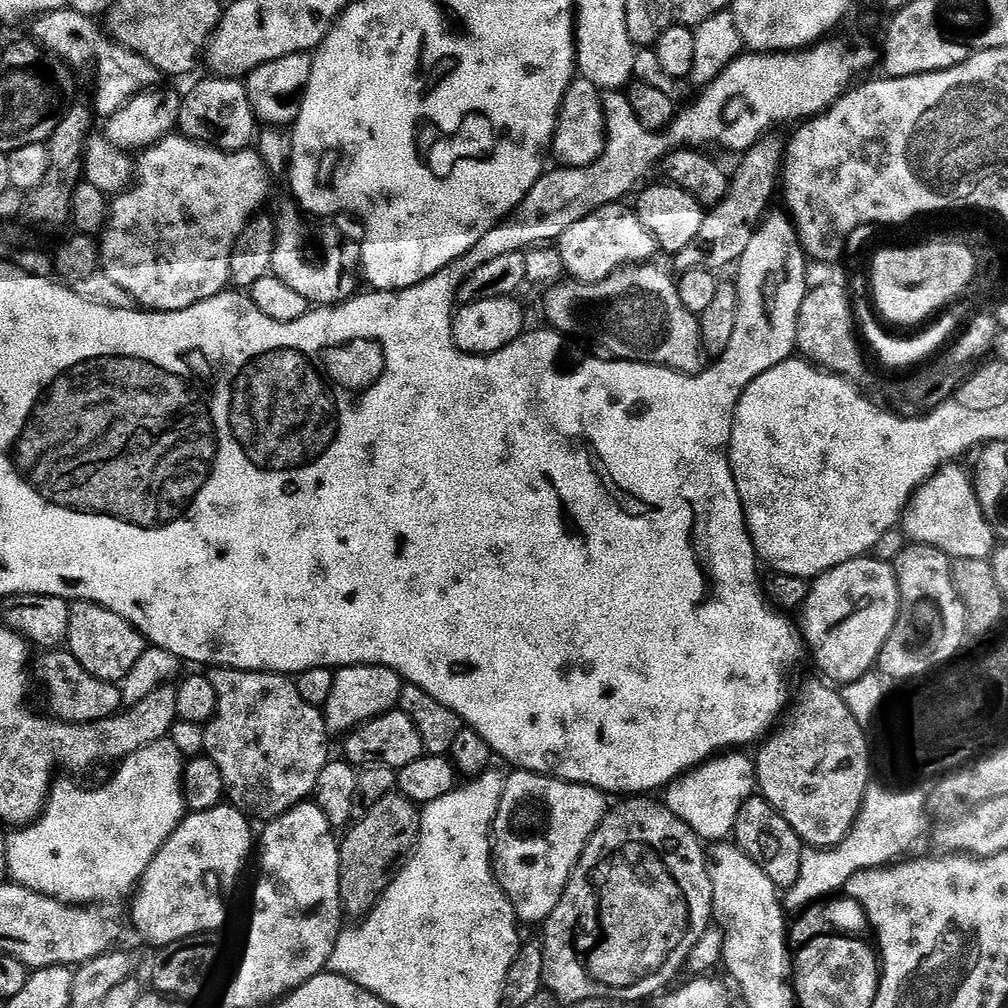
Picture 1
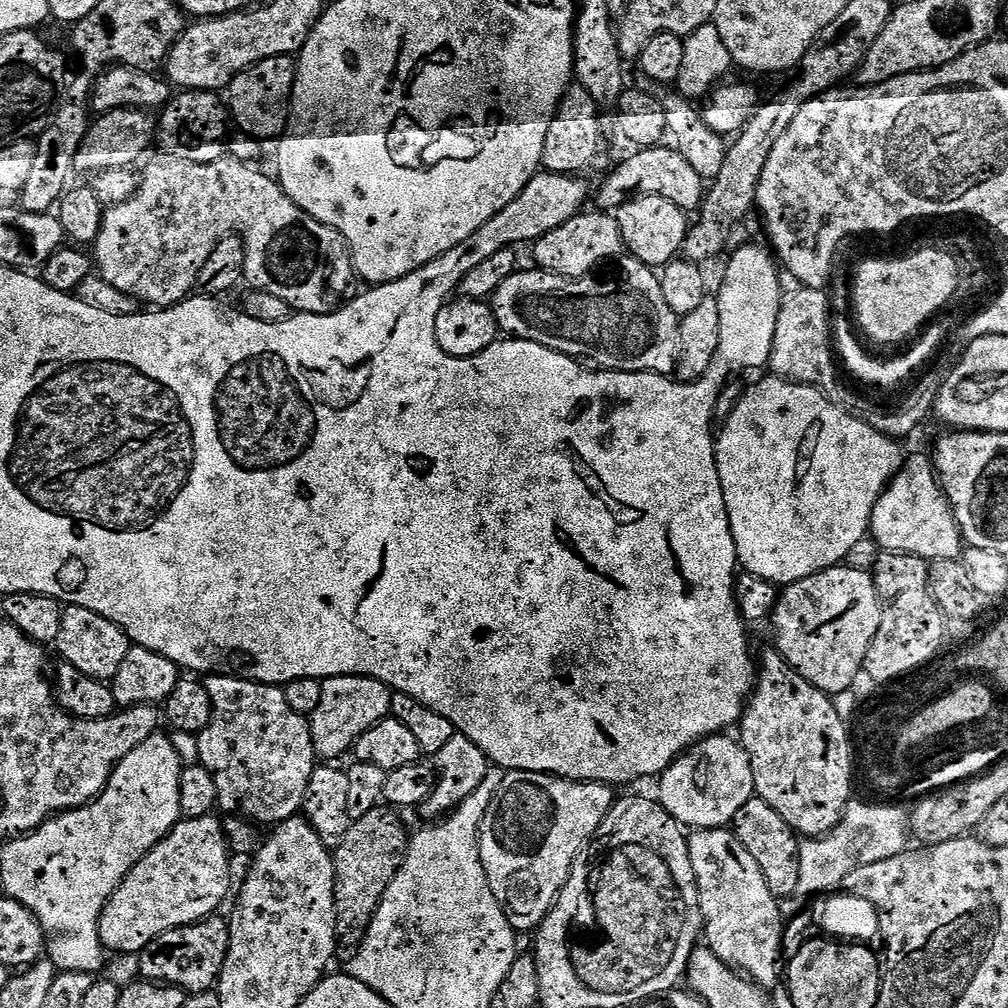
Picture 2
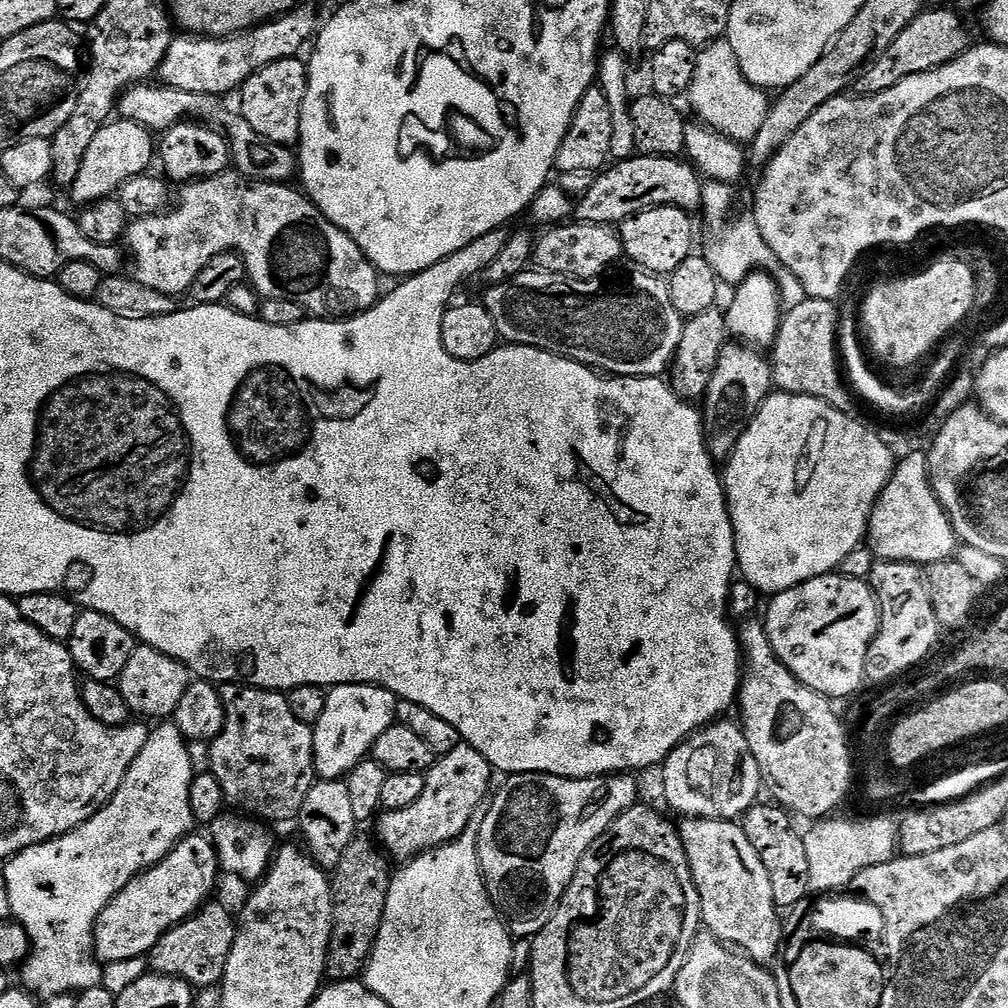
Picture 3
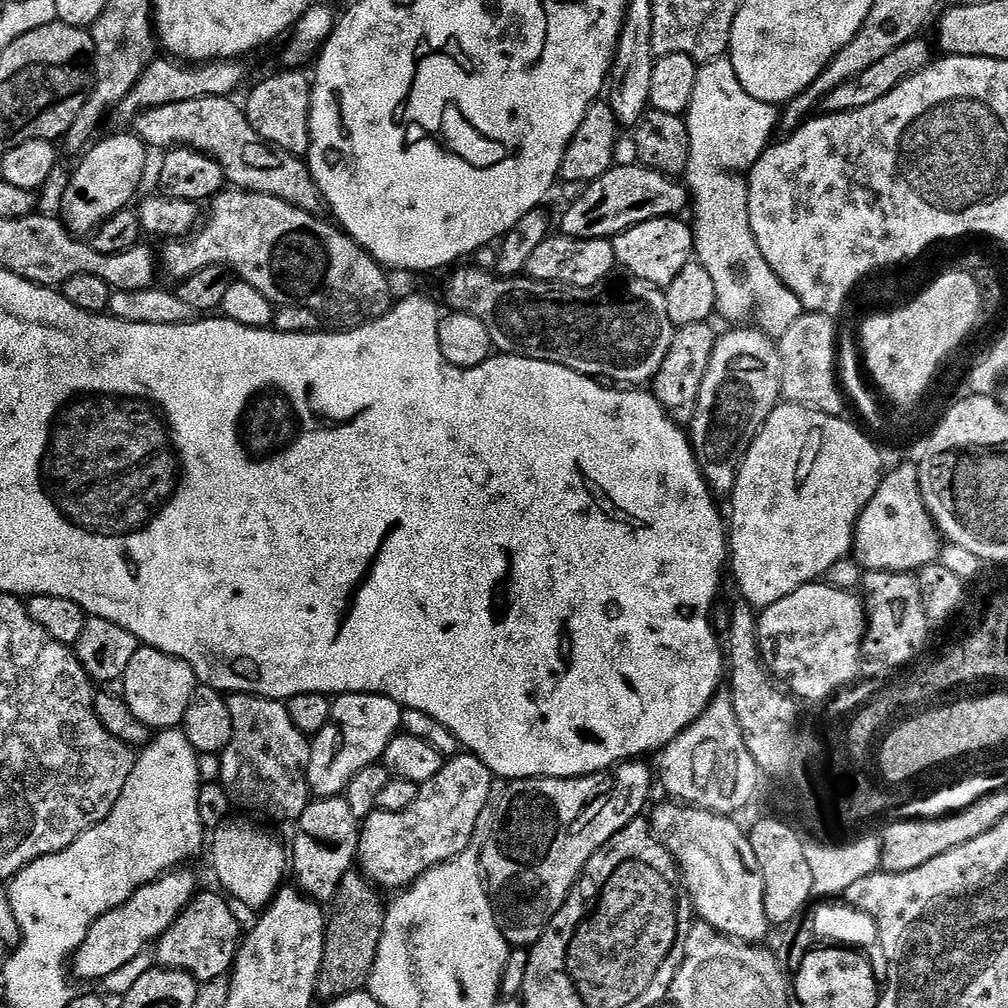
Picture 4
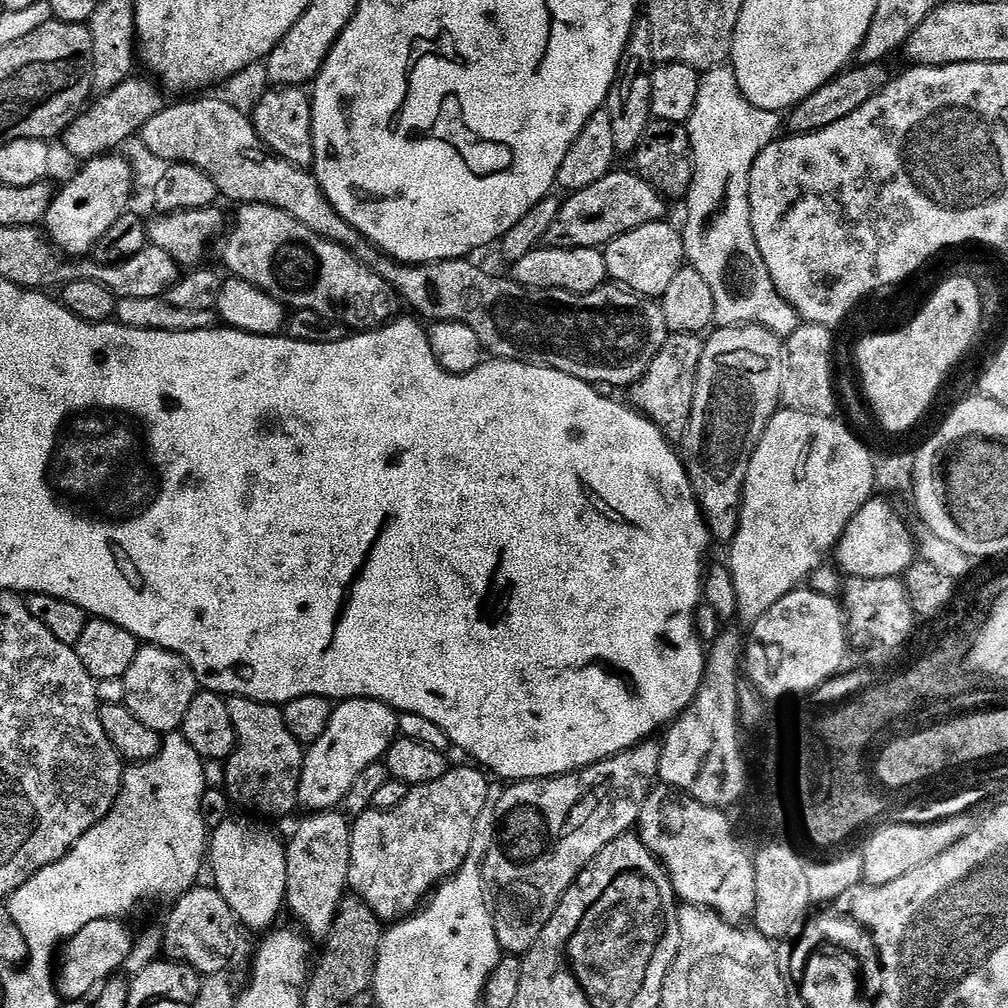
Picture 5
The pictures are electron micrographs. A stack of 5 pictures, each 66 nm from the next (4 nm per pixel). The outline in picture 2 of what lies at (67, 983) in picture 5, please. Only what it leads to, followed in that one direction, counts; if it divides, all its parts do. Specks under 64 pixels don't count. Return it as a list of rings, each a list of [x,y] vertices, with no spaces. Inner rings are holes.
[[[215,815],[194,818],[193,820],[187,818],[181,819],[180,823],[172,829],[172,833],[164,841],[156,844],[139,863],[132,867],[130,874],[118,885],[116,893],[108,900],[107,906],[104,907],[104,913],[100,916],[100,942],[105,949],[109,948],[110,951],[116,952],[112,954],[139,954],[144,949],[150,947],[162,934],[166,934],[175,928],[196,924],[199,920],[207,920],[209,916],[221,911],[220,903],[227,898],[228,891],[232,888],[231,854],[233,855],[233,853],[230,851],[230,840],[225,833],[225,825],[221,821],[216,821],[216,819]]]

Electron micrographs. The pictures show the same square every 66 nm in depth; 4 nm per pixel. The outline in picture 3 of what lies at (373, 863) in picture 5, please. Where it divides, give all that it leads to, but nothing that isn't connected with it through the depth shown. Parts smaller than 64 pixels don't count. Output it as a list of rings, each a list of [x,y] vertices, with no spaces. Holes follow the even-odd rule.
[[[463,742],[454,746],[450,754],[439,757],[428,769],[424,777],[426,790],[422,790],[422,798],[418,798],[414,806],[406,806],[406,810],[397,812],[381,811],[378,823],[375,825],[376,832],[380,835],[379,847],[393,861],[408,862],[419,856],[421,852],[457,840],[477,815],[476,807],[480,803],[481,805],[485,803],[493,787],[492,776],[494,777],[492,764],[486,762],[486,758],[478,754],[478,750]],[[488,787],[490,787],[489,792]],[[484,795],[486,795],[485,800]]]

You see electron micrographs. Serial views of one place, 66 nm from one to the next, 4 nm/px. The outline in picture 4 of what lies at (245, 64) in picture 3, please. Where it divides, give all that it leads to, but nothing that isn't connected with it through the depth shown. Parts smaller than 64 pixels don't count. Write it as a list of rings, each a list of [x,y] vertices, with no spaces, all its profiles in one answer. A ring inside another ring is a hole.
[[[166,56],[157,57],[148,64],[142,78],[132,88],[130,94],[114,110],[122,120],[133,121],[147,108],[157,108],[180,101],[192,101],[198,97],[220,97],[232,93],[242,82],[244,70],[235,60],[213,60],[197,66],[187,66]]]

